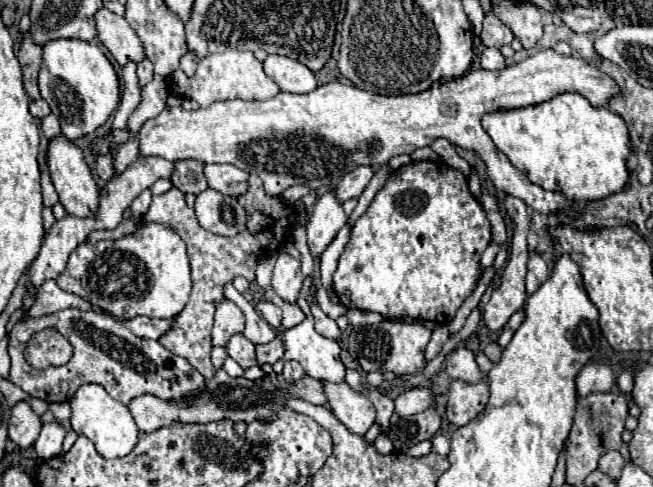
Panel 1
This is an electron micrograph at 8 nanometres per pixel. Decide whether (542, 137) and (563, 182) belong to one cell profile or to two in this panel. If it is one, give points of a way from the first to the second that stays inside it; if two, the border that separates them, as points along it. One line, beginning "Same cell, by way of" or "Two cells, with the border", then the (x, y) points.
Same cell, by way of (563, 181)

